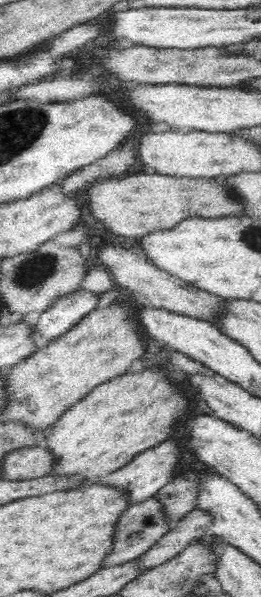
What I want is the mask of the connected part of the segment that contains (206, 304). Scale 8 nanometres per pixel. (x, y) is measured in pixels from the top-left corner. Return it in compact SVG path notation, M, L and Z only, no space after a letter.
M106 245L98 253L99 265L106 266L114 284L128 289L136 297L136 305L148 305L152 308L166 310L169 313L192 317L210 324L216 324L225 311L225 299L212 293L190 286L180 277L158 268L148 261L146 255L125 249L120 245Z

